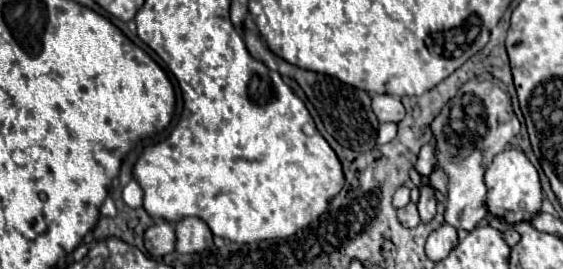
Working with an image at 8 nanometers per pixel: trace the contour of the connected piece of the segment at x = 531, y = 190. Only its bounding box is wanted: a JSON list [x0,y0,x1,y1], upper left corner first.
[485,148,543,224]

